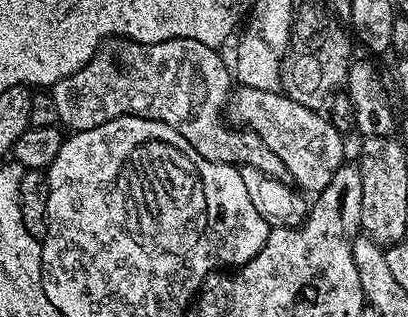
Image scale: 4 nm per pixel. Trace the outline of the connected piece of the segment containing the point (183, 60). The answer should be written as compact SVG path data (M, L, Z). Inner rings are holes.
M110 38L97 47L96 54L82 68L75 70L75 74L52 85L51 99L57 111L57 119L73 132L103 126L103 122L111 122L120 116L142 116L148 120L158 120L183 134L183 138L187 138L187 142L191 142L191 146L195 146L195 150L199 150L199 154L211 162L249 165L269 176L284 177L286 171L283 162L279 162L279 154L275 154L275 150L271 150L257 132L234 126L223 115L231 95L231 68L225 65L221 54L218 49L203 46L203 42L195 42L195 38L175 38L158 44Z

